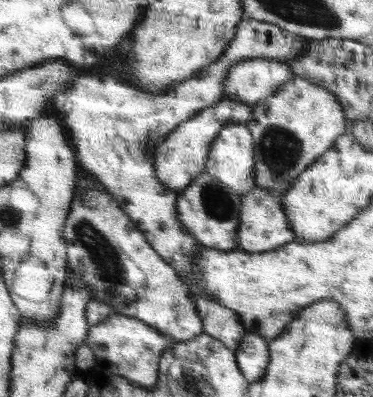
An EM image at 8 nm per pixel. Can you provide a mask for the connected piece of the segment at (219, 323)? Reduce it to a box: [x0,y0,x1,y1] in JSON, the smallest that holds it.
[45,17,304,351]

